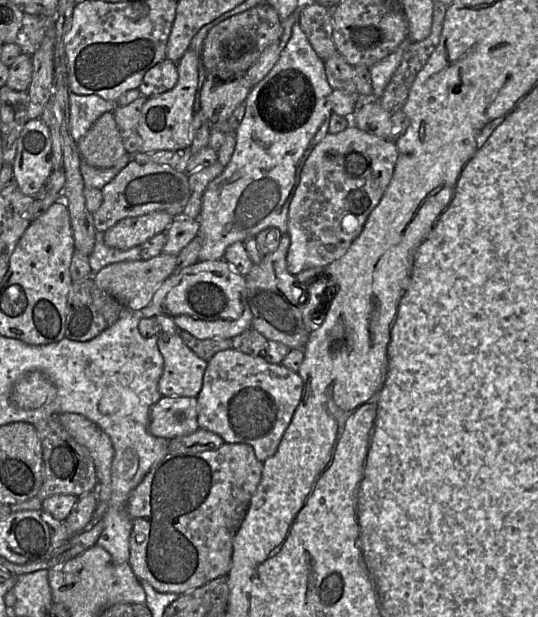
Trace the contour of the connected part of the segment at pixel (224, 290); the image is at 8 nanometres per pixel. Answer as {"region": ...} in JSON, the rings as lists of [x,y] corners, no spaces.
{"region":[[[224,259],[197,261],[168,277],[141,311],[141,318],[169,317],[197,339],[231,339],[252,329],[252,312],[246,300],[245,277]]]}

